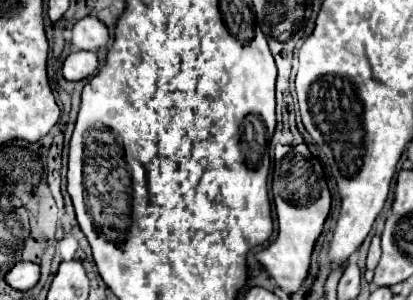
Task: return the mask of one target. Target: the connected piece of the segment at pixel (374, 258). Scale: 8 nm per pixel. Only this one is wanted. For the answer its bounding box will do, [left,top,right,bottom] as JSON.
[366,236,380,270]

